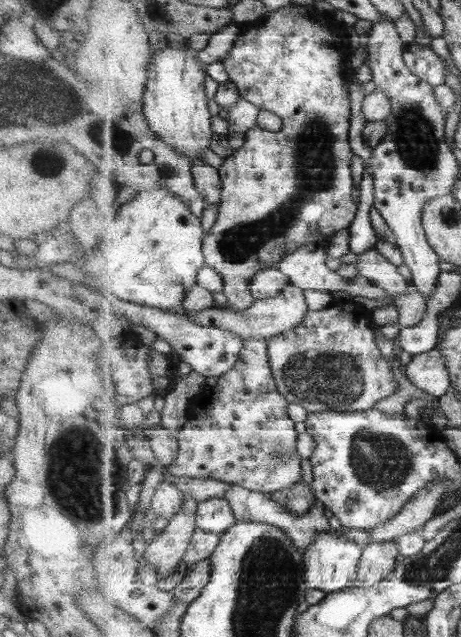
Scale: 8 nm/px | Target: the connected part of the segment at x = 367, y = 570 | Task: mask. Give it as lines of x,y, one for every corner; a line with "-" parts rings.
398,542
370,543
360,561
359,576
354,587
372,587
386,581
398,566

